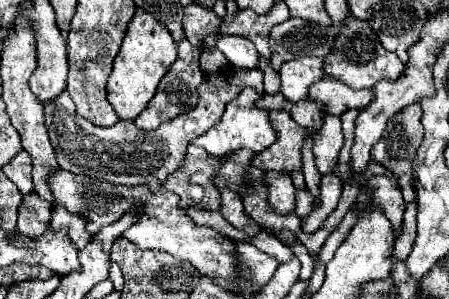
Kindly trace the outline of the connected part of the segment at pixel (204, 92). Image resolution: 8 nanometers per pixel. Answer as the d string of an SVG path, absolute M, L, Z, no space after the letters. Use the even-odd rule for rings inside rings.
M229 68L223 74L209 76L199 86L197 108L149 132L141 132L129 120L119 120L117 124L109 128L95 126L75 112L75 104L69 98L69 92L65 90L55 100L49 100L45 104L45 128L55 148L57 164L63 170L89 176L89 178L97 178L97 180L107 180L111 184L147 186L149 192L157 192L173 172L183 168L189 142L205 134L209 128L213 128L221 120L225 106L231 100L235 100L239 92L247 86L257 88L257 92L263 92L263 72L259 68L253 68L253 70Z

